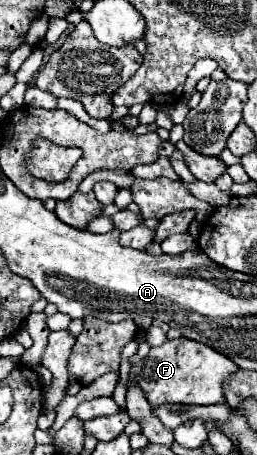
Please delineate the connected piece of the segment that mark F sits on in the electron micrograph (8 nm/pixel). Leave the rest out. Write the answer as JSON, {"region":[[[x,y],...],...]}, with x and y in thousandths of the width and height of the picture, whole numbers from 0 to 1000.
{"region":[[[696,741],[681,749],[642,749],[619,763],[588,763],[564,789],[533,793],[502,811],[494,851],[533,842],[564,859],[564,877],[595,895],[626,895],[642,886],[665,890],[844,890],[868,886],[860,842],[883,824],[899,824],[914,802],[875,780],[852,780],[821,763],[790,754],[735,749]]]}

